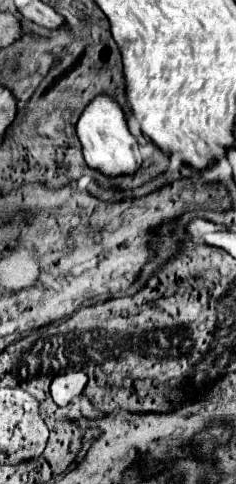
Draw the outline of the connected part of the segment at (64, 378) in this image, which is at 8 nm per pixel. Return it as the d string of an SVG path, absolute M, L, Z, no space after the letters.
M71 371L65 375L57 375L51 383L51 397L57 405L69 405L75 397L83 393L87 385L87 375L83 371Z

